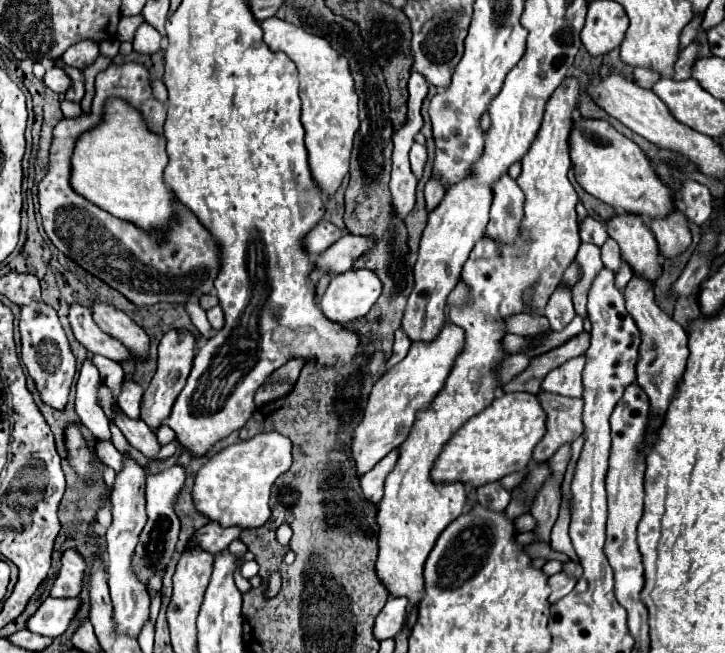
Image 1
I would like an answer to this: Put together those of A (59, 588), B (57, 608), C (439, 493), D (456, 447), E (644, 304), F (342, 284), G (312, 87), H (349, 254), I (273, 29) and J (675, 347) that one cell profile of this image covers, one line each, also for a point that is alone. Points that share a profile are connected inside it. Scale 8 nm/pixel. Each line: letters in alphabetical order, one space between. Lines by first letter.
A
B
C
D
E J
F
G I
H

